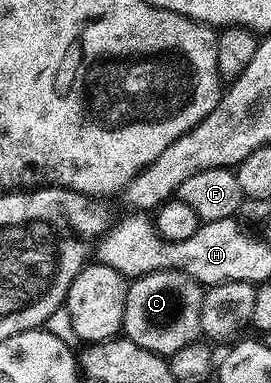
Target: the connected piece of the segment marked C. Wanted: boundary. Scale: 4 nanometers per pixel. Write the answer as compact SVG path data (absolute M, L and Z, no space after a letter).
M169 270L137 276L129 283L123 335L154 354L171 358L182 346L197 343L205 289L186 272Z

